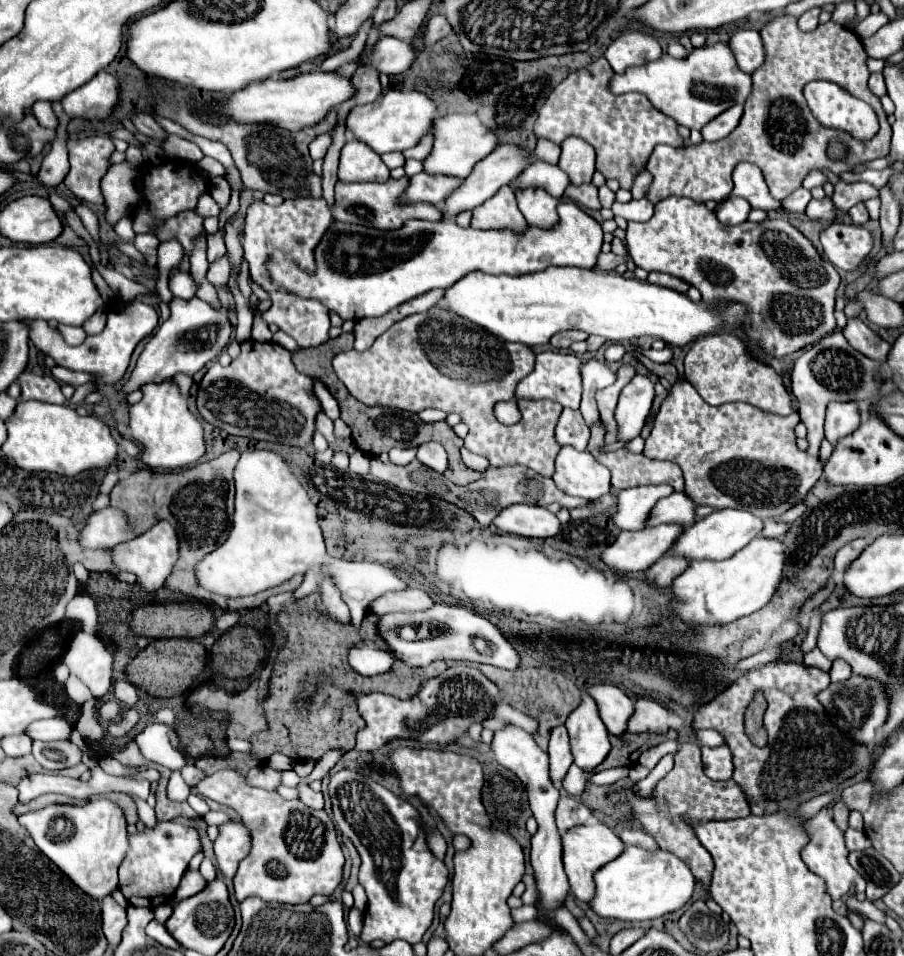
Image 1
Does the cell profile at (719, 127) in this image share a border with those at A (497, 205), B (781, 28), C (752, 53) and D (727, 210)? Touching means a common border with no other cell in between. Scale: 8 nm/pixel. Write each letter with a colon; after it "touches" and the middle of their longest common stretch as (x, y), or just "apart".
A: apart
B: touches (731, 131)
C: apart
D: apart

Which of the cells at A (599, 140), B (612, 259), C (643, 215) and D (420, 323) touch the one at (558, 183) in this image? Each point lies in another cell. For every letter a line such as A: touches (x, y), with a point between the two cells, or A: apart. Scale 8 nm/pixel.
A: apart
B: apart
C: apart
D: apart

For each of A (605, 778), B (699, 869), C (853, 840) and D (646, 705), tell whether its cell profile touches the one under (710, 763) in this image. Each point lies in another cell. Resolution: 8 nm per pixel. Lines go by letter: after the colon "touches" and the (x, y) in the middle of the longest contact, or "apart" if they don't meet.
A: apart
B: touches (706, 774)
C: apart
D: apart

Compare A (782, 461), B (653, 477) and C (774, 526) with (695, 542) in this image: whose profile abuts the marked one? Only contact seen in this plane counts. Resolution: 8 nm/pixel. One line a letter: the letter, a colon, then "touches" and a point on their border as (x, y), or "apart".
A: touches (742, 509)
B: apart
C: touches (763, 526)

